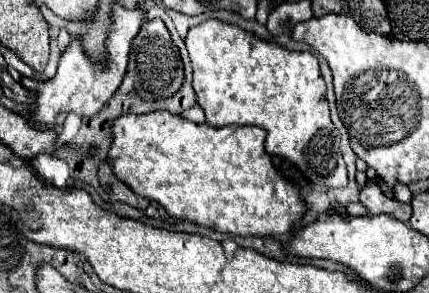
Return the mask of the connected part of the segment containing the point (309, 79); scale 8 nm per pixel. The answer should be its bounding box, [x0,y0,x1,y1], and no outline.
[185,20,347,188]

